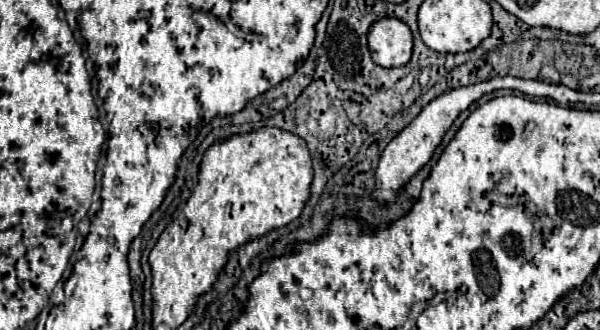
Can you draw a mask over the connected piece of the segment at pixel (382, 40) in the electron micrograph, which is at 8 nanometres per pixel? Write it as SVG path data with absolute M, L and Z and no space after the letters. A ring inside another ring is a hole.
M381 17L367 33L371 57L381 67L401 67L409 63L413 51L413 35L397 17Z

